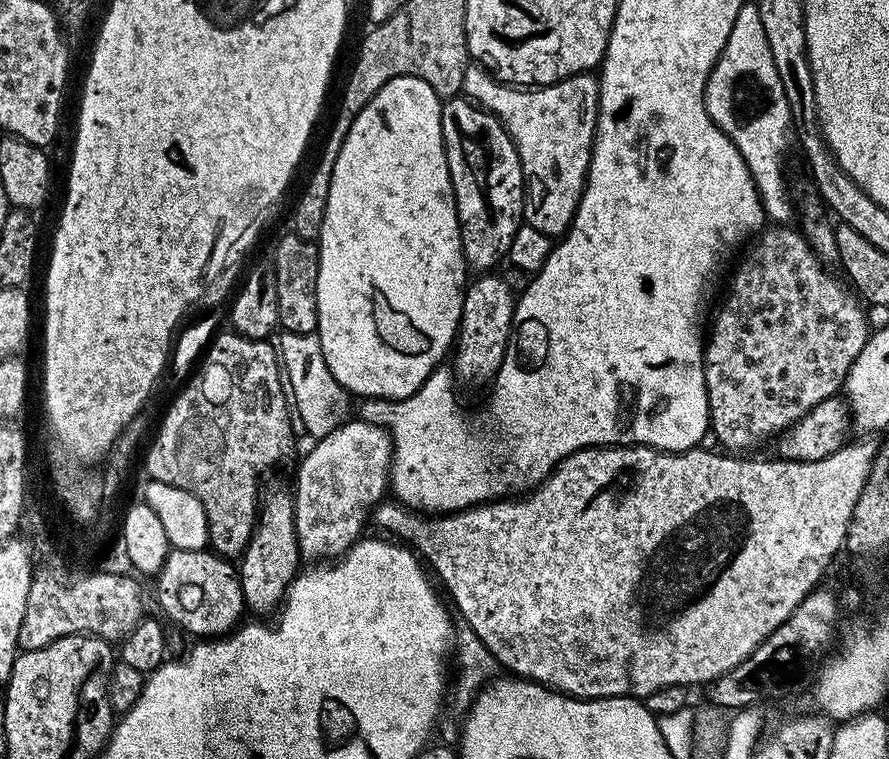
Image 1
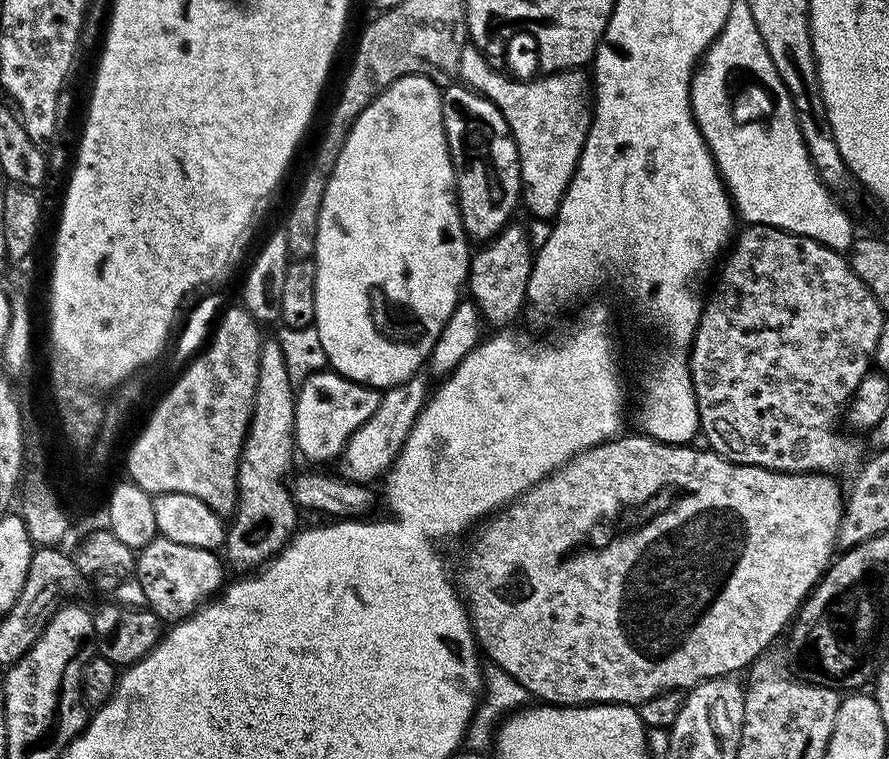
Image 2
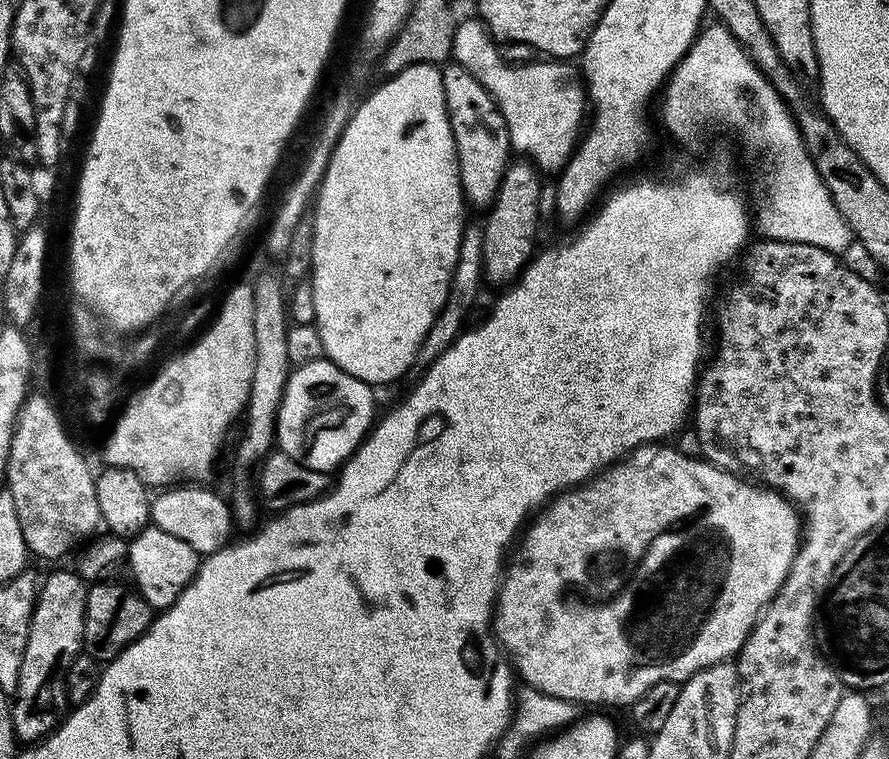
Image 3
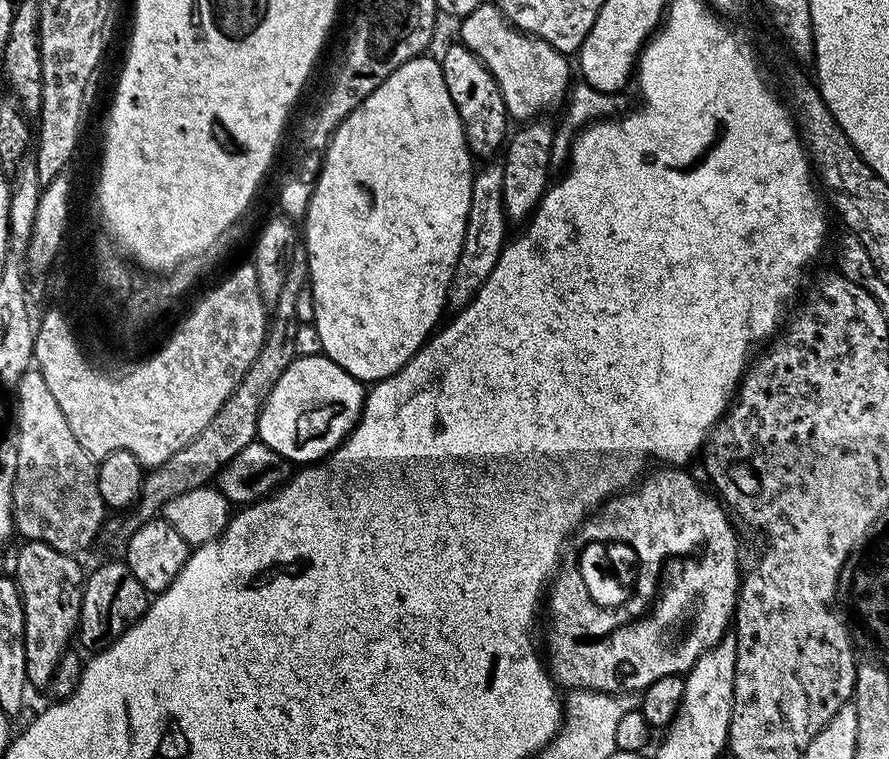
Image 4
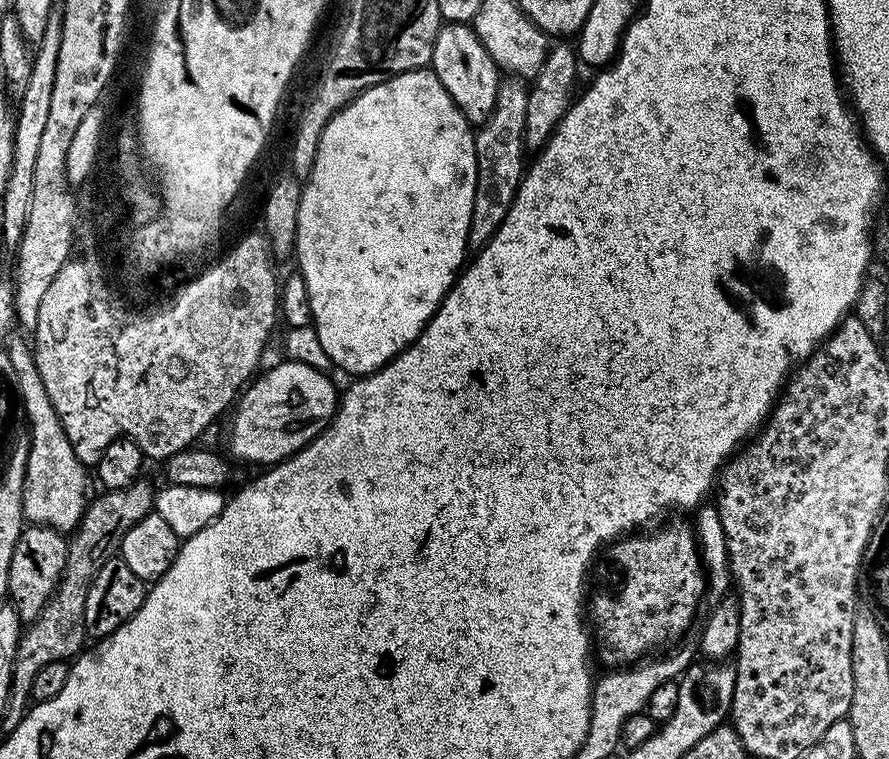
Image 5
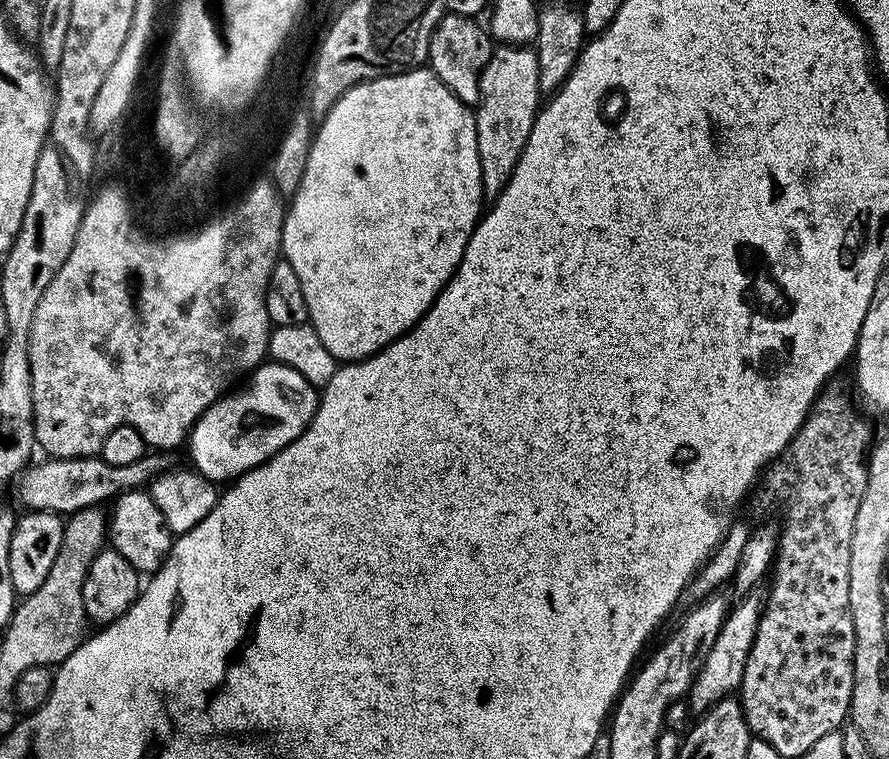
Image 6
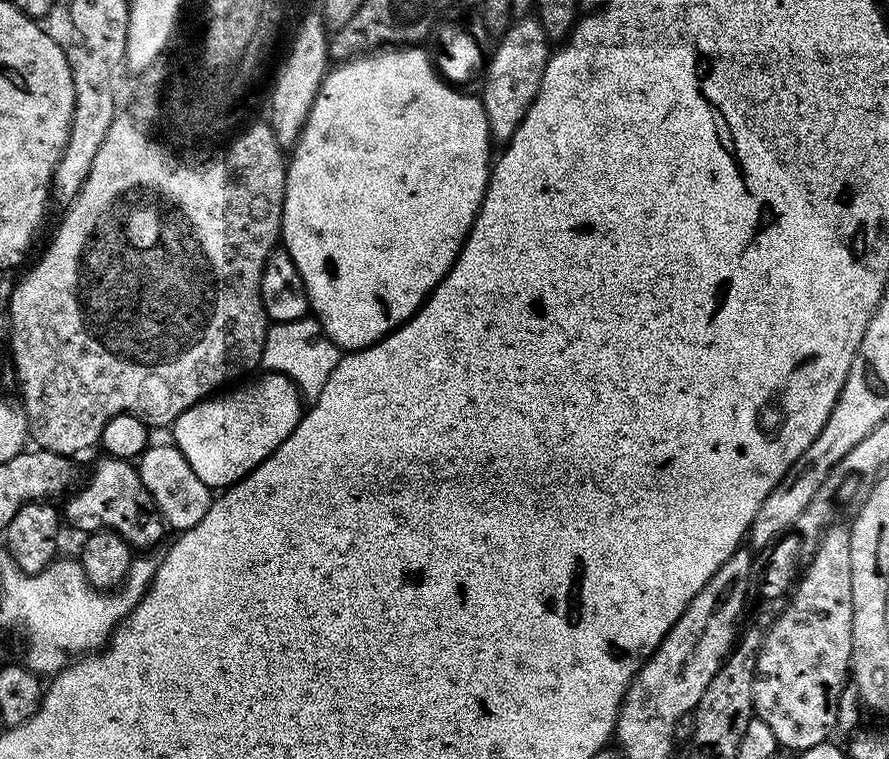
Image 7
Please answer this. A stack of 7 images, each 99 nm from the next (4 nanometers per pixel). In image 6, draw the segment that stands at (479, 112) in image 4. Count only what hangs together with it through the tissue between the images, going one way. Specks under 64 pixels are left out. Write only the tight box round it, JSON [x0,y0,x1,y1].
[427,12,493,106]

